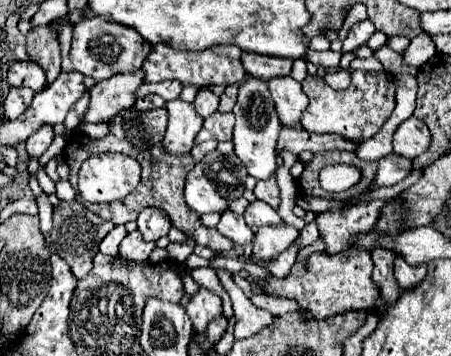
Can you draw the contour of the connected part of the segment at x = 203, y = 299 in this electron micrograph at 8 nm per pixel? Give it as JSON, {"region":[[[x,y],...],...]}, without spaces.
{"region":[[[200,290],[196,296],[192,296],[192,300],[186,306],[186,312],[194,324],[194,338],[200,338],[206,332],[206,326],[214,320],[214,318],[222,318],[222,300],[220,296],[216,296],[210,290]]]}

